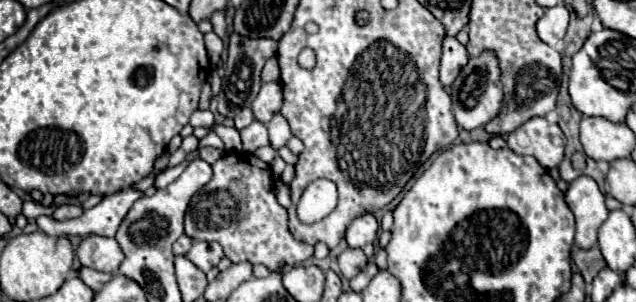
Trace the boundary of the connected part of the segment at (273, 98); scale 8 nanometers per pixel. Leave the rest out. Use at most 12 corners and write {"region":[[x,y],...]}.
{"region":[[264,83],[252,103],[254,117],[268,123],[282,107],[282,85]]}

